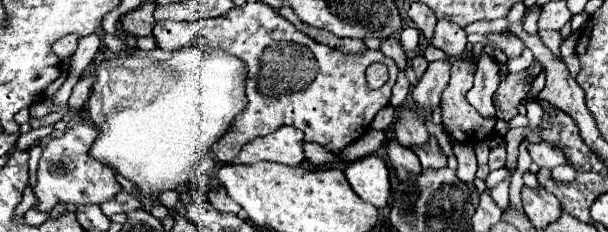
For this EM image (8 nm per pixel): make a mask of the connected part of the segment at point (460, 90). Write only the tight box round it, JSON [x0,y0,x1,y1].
[441,62,495,142]

